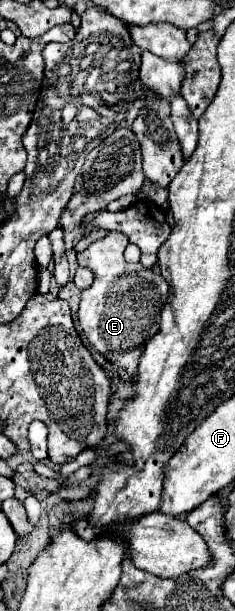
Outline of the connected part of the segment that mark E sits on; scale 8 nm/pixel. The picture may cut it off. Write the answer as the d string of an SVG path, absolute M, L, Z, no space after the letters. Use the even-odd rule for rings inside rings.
M112 231L108 237L78 253L78 265L94 273L94 283L90 289L82 291L78 317L90 345L120 371L122 379L126 379L126 375L132 379L144 345L160 329L160 309L166 305L170 289L164 277L156 275L152 269L144 269L140 263L128 263L124 259L126 245L128 237Z

